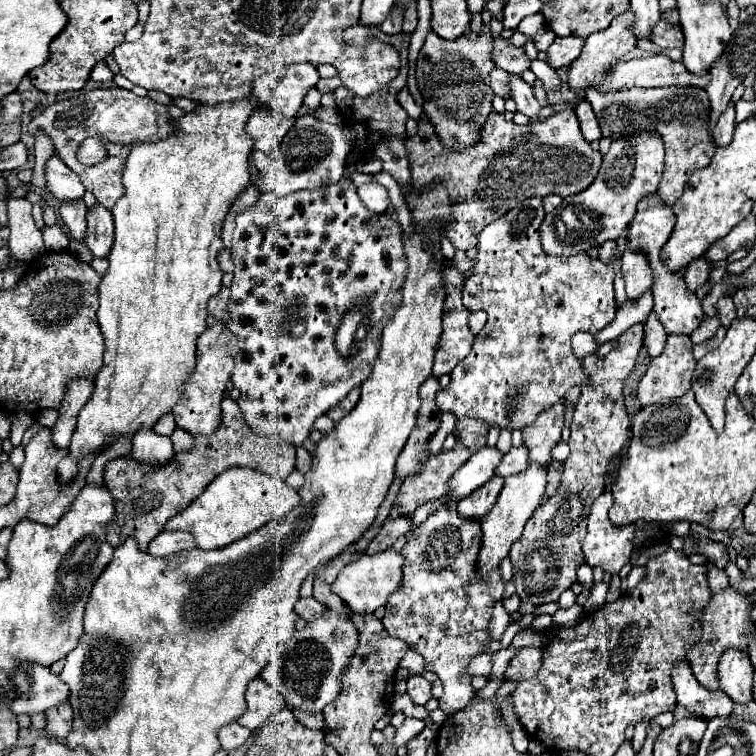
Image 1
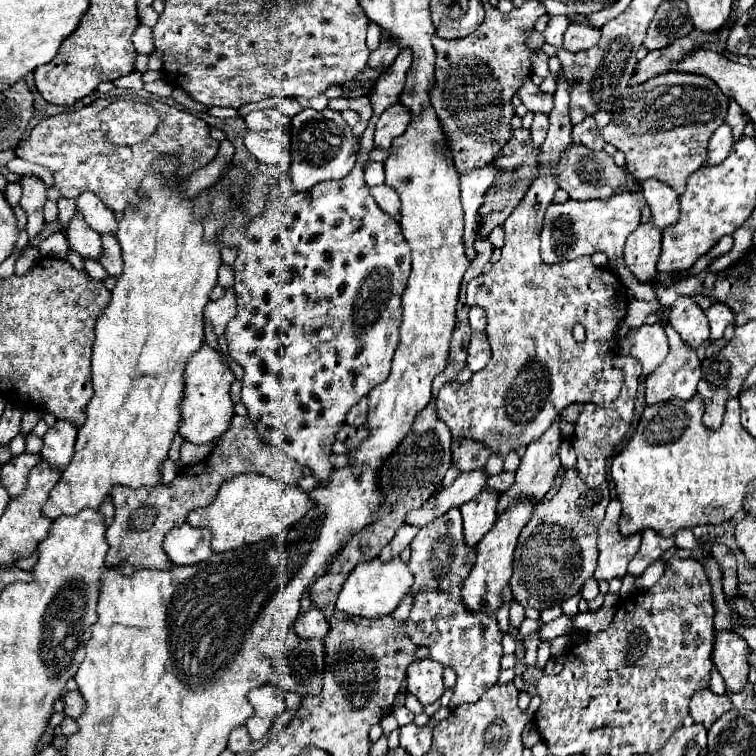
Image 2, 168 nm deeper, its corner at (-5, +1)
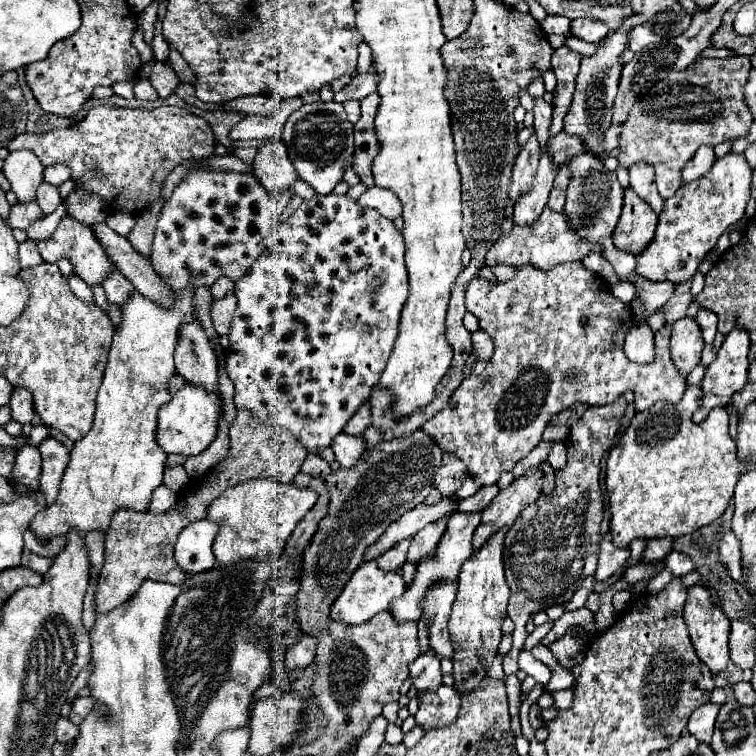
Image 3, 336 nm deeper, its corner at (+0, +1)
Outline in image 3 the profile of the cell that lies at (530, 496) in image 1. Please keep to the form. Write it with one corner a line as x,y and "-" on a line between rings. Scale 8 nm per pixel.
507,528
503,532
495,532
479,552
473,552
471,558
463,564
461,574
457,578
459,590
453,602
451,618
449,618
449,632
451,640
455,642
455,658
453,658
453,678
455,690
459,694
467,690
475,690
479,682
487,676
487,668
497,652
501,640
501,622
507,616
507,600
509,600
509,586
503,574
503,540

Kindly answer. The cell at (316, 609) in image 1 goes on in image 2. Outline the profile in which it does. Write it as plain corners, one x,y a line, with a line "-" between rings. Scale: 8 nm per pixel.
310,608
296,624
294,624
294,632
300,640
310,640
310,638
318,638
324,640
324,636
328,634
328,622
324,618
324,612
320,612
318,608

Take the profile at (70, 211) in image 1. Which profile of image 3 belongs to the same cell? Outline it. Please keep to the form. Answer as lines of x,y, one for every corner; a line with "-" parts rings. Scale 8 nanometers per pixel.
65,216
61,220
61,224
57,226
55,234
49,240
39,242
37,246
39,246
39,252
41,252
41,256
43,256
45,262
57,262
59,258
67,258
73,264
75,274
79,274
89,286
93,286
95,282
101,282
111,272
111,260
103,252
103,246
95,240
91,228
85,226
85,224
81,224
79,220
75,220
71,216

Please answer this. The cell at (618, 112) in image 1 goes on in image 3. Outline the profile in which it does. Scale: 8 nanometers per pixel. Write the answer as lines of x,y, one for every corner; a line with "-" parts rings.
747,56
733,58
697,58
687,70
671,72
655,84
643,100
637,100
621,124
617,160
623,168
635,162
647,162
655,170
659,194
671,198
681,186
681,170
699,146
715,146
723,140
745,136
751,124
751,112
743,102
743,84
747,82
751,62

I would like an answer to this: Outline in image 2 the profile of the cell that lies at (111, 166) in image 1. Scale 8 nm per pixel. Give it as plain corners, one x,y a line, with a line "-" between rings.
106,97
80,110
42,120
14,152
22,160
50,168
64,198
94,192
108,208
124,212
128,206
140,204
138,188
156,156
180,154
180,176
188,176
212,162
218,148
220,142
210,136
210,126
190,112
157,99

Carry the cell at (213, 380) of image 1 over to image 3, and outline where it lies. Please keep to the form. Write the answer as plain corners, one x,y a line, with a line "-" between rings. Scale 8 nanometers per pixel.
185,382
173,398
163,404
159,410
159,436
157,442
167,454
185,454
193,456
203,452
217,436
217,424
221,418
221,404
223,398
215,392
207,392
199,388
199,384

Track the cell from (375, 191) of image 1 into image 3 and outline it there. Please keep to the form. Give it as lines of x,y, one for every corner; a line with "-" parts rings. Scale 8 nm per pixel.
379,186
367,188
357,202
361,206
377,210
379,214
383,214
389,220
397,220
401,216
401,204
399,204
397,196
391,190
385,190
385,188
379,188

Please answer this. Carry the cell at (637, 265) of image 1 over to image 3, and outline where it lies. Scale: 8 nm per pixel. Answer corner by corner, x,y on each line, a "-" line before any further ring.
625,190
625,204
619,224
613,232
613,244
619,250
639,256
655,236
657,214
633,190

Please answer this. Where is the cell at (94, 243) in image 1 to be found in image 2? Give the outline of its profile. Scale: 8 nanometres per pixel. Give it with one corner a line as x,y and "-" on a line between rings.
104,236
102,238
102,258
100,264
106,268
106,272
114,278
120,276
122,272
122,252
120,252
120,244
114,236

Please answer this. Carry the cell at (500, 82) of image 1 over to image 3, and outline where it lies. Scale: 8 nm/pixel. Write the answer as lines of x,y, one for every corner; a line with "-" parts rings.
535,98
533,112
535,112
535,132
537,132
537,136
547,136
547,128
551,124
551,104
545,102
543,98

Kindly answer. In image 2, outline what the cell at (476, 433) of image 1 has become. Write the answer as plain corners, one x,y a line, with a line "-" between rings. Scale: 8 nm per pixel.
454,440
452,442
452,462
456,464
458,472
472,472
482,470
488,462
492,452
482,444
474,444
472,440

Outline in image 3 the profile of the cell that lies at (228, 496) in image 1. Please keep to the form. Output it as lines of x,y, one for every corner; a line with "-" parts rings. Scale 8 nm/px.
255,478
227,488
207,508
207,518
219,526
213,542
213,554
217,562
237,562
245,558
265,560
271,554
279,554
285,548
287,538
295,530
297,522
313,508
317,492
309,488
297,488
293,482
283,484
271,478

